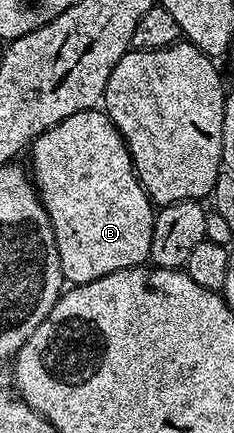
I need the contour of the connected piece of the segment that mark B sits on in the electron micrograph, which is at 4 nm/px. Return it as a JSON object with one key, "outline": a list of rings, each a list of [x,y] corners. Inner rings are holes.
{"outline":[[[103,108],[78,111],[78,115],[62,119],[62,123],[36,137],[30,146],[31,153],[30,176],[54,227],[62,275],[69,286],[85,285],[114,271],[135,269],[149,260],[157,210],[138,179],[124,136]]]}

